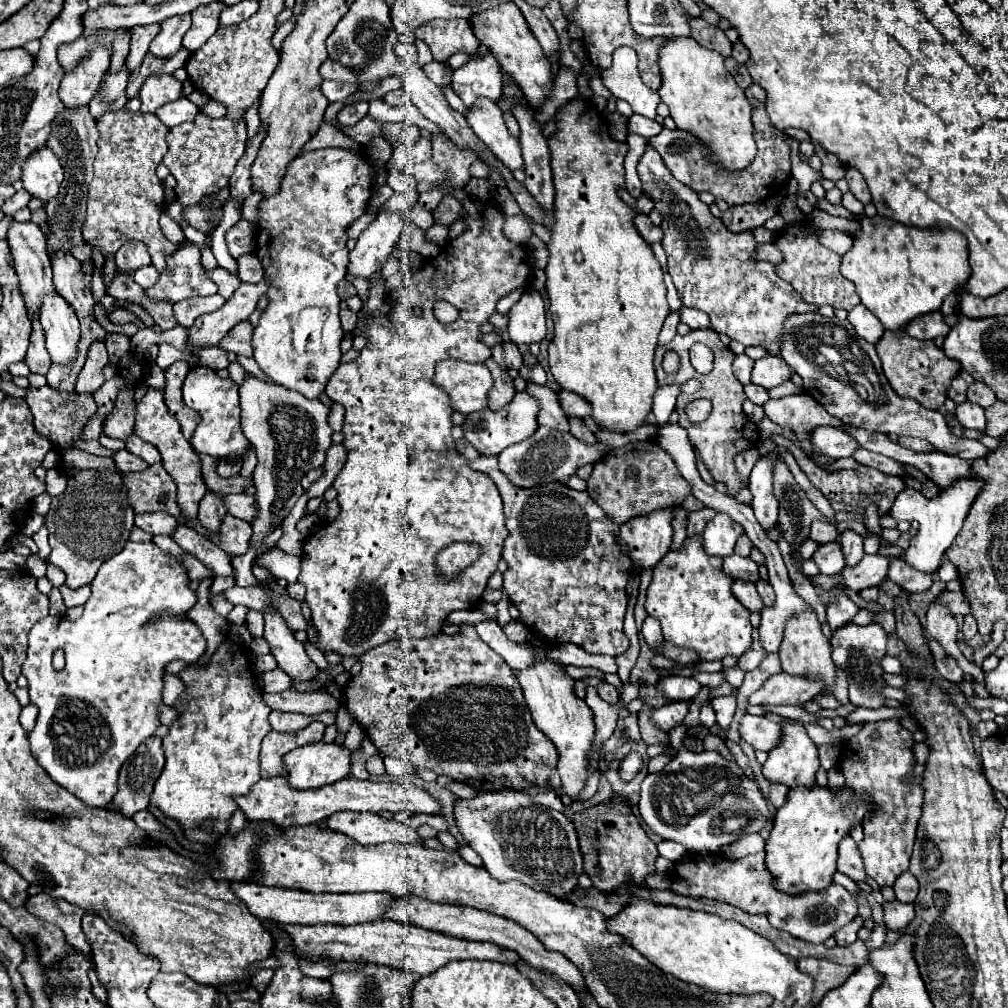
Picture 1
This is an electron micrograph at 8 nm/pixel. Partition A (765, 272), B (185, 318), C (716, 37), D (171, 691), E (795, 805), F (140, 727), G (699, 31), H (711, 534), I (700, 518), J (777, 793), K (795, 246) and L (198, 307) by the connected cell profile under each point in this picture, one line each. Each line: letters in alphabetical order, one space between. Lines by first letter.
A
B L
C G
D
E
F
H
I
J
K

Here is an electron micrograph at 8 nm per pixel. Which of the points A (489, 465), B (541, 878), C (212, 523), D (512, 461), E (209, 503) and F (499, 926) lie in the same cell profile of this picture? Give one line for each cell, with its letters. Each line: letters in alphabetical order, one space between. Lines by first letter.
A
B
C E
D
F

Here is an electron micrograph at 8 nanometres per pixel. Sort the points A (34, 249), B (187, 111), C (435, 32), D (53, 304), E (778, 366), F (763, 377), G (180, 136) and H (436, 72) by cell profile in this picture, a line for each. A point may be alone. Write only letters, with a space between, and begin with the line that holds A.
A
B
C
D
E F
G
H

